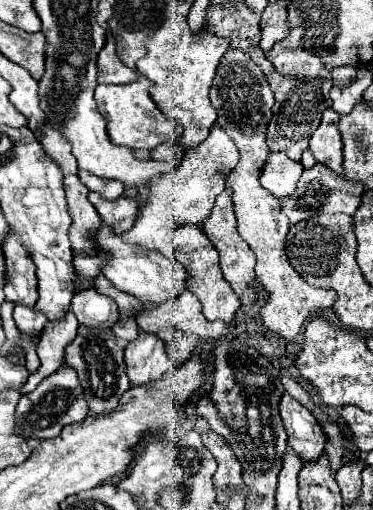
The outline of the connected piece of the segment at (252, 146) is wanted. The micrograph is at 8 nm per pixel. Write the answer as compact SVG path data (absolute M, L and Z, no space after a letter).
M228 49L222 57L214 85L210 89L210 99L218 111L218 125L232 137L232 141L240 149L240 161L226 177L226 183L232 187L232 201L234 213L238 217L238 231L242 239L250 245L256 253L256 283L264 287L268 293L266 303L260 307L262 325L272 331L274 335L282 337L286 343L294 343L300 335L302 327L308 325L314 317L334 319L332 307L336 293L330 289L316 289L310 287L290 265L284 253L284 239L288 233L288 217L280 211L280 201L268 193L258 183L260 167L264 165L270 149L266 145L266 125L272 117L272 89L262 75L260 67L242 53L242 49Z

